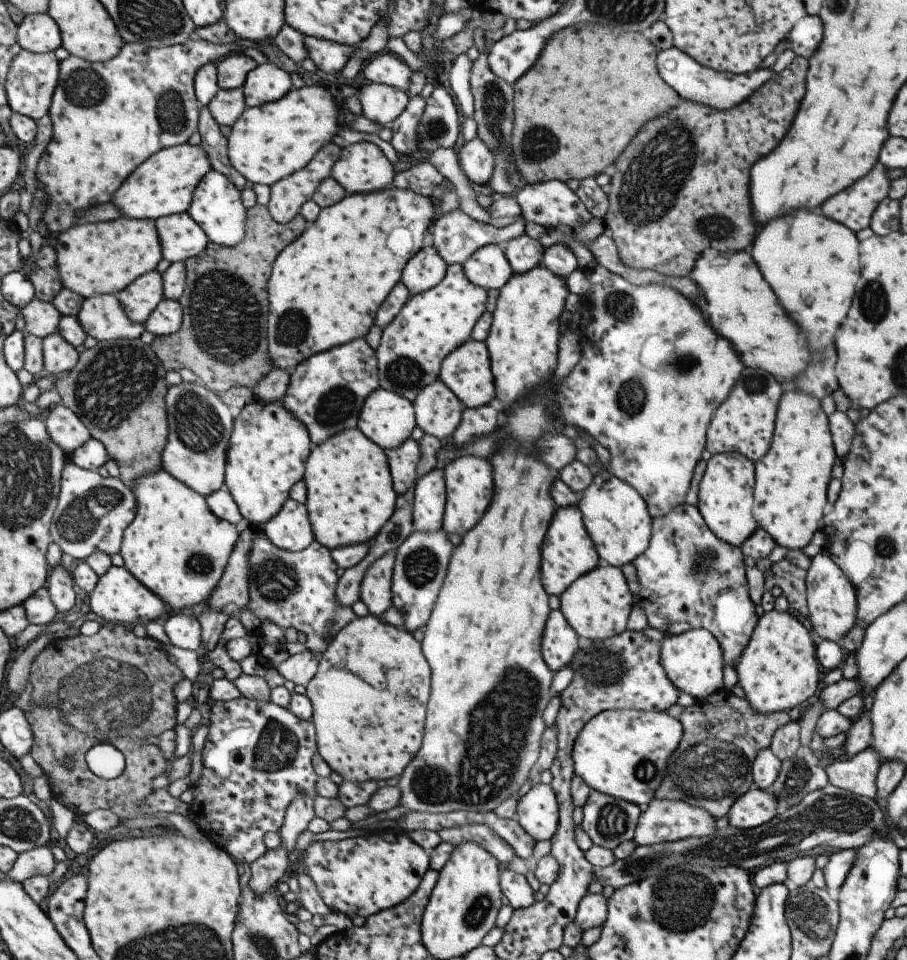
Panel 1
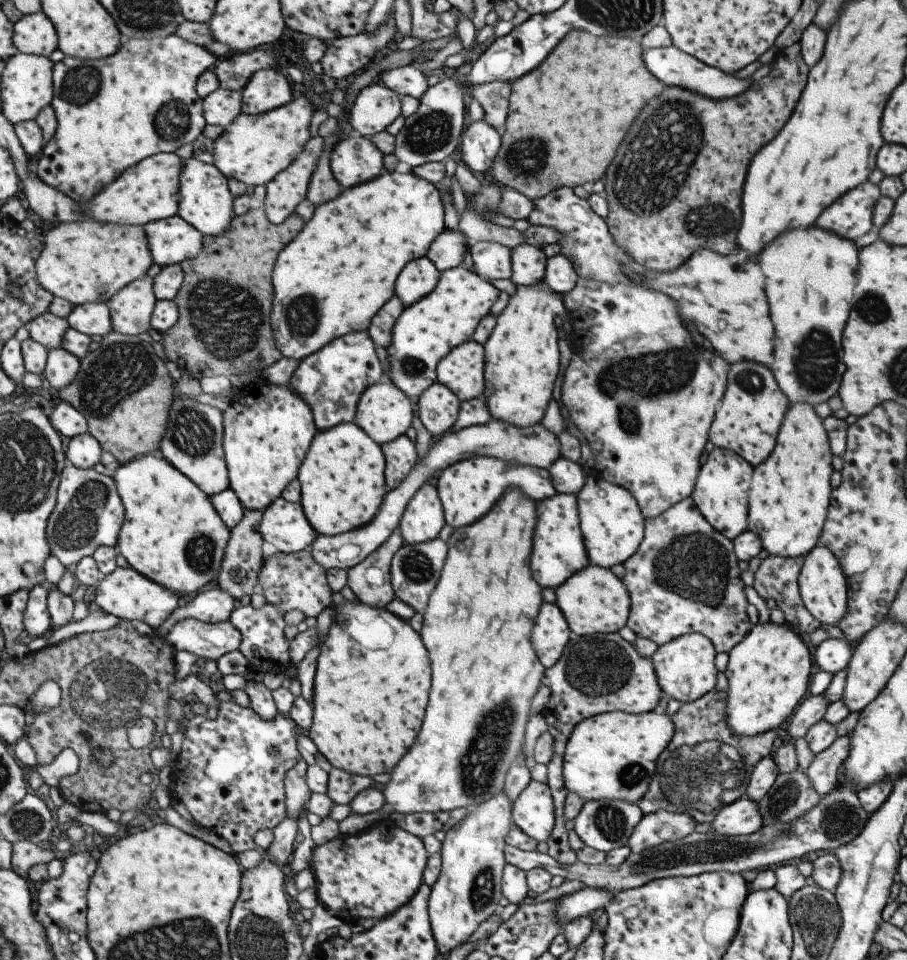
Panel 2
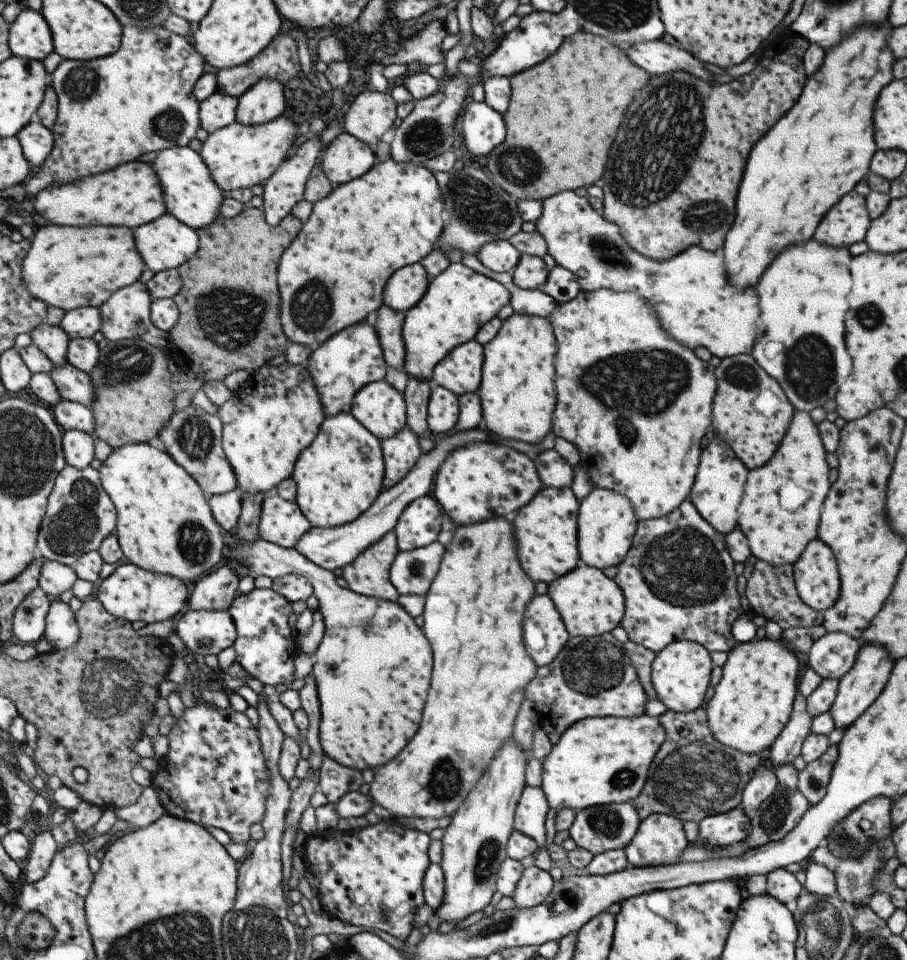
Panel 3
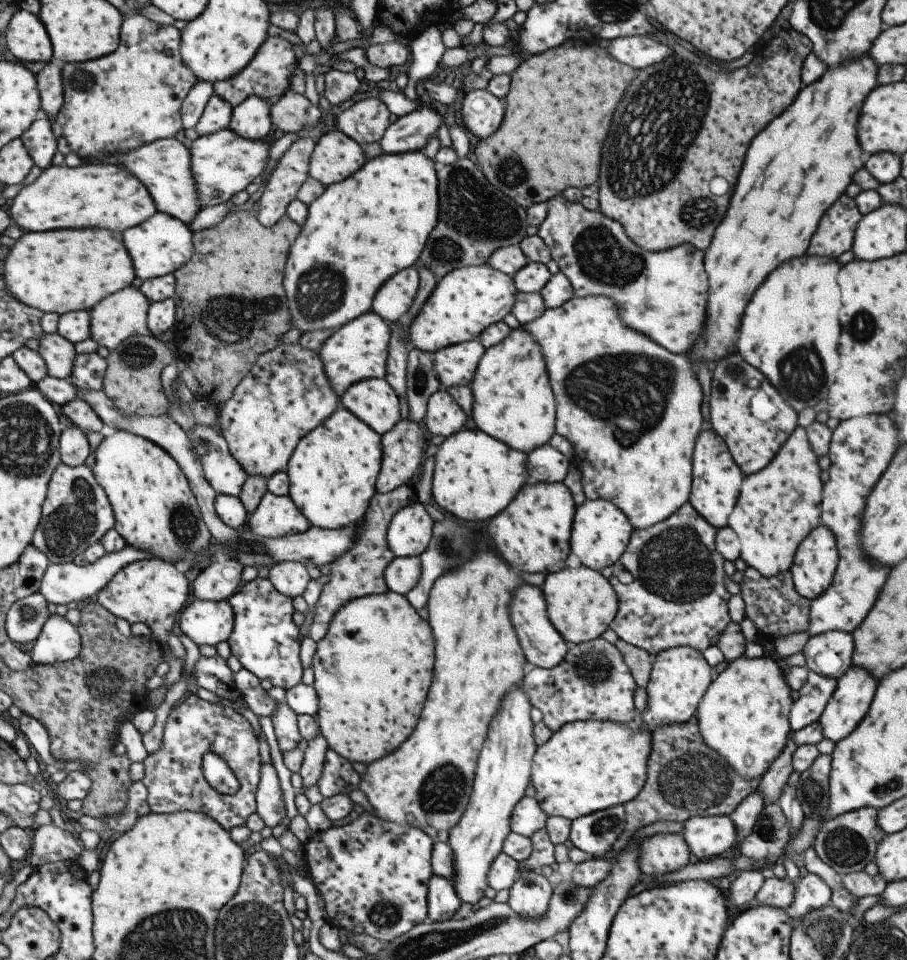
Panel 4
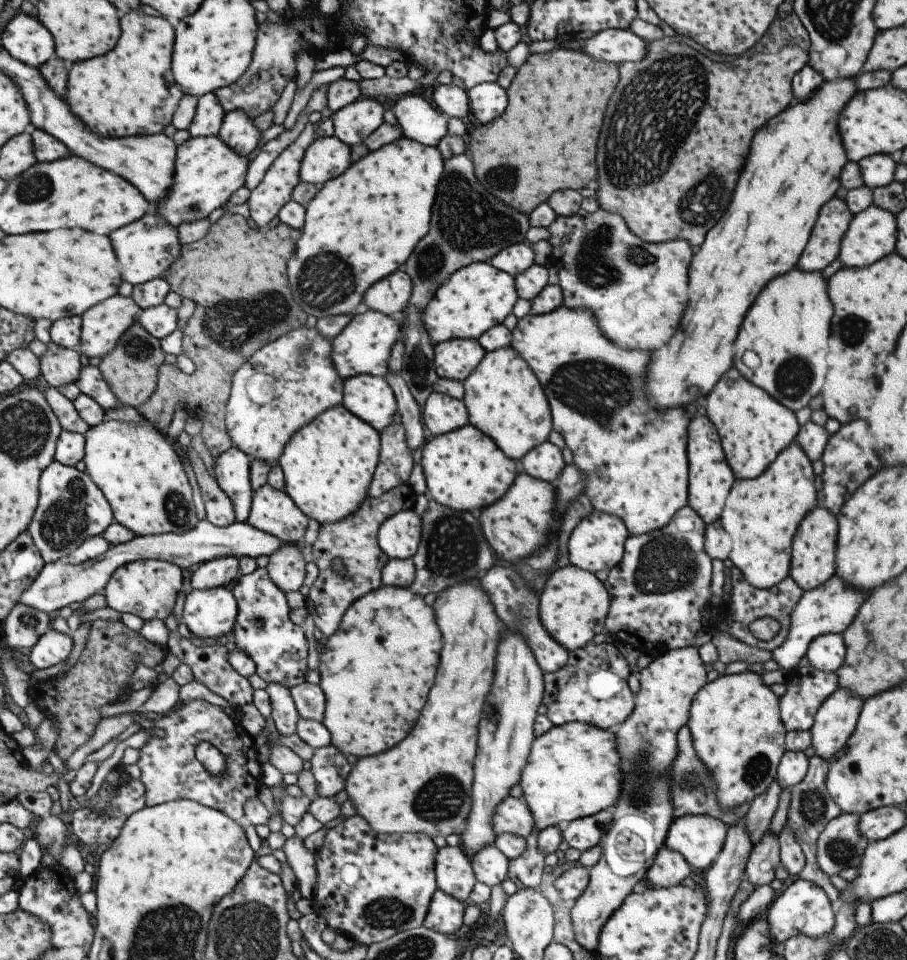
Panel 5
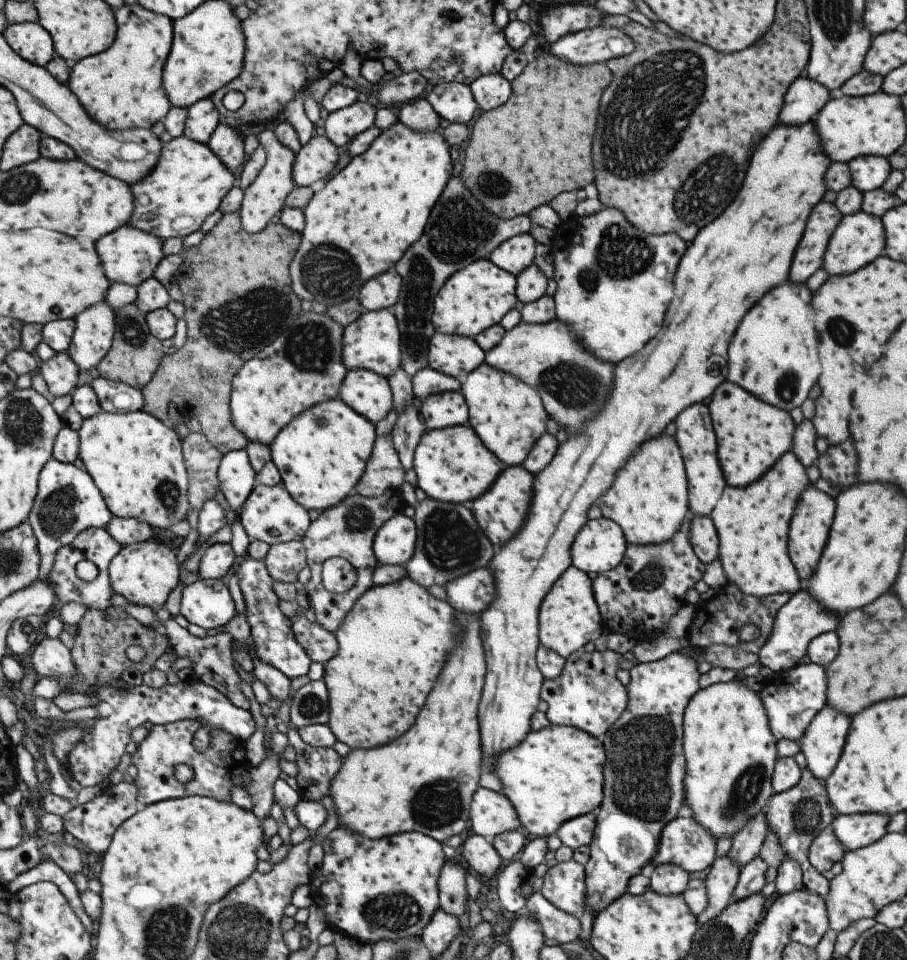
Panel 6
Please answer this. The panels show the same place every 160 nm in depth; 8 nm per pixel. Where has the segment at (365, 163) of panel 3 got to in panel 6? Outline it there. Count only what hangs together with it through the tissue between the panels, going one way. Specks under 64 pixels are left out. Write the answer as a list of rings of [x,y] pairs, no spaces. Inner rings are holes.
[[[314,134],[304,145],[301,145],[294,156],[292,179],[297,187],[310,187],[314,182],[327,180],[333,174],[337,162],[337,147],[331,144],[325,135]]]

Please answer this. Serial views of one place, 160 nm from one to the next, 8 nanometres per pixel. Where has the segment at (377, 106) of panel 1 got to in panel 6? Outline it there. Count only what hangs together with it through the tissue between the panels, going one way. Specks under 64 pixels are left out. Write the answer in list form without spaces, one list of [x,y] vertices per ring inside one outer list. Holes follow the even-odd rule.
[[[360,97],[353,104],[328,114],[323,124],[324,135],[336,147],[345,146],[354,136],[373,125],[375,111],[367,99]]]

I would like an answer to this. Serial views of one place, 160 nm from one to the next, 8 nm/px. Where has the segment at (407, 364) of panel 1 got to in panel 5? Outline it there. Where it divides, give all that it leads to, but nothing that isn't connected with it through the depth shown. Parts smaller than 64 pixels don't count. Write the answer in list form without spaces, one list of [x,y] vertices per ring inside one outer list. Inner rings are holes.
[[[488,261],[471,263],[451,273],[451,276],[434,292],[426,307],[422,310],[422,325],[433,345],[451,339],[475,339],[512,312],[518,296],[514,287],[514,278],[506,272],[493,268]]]

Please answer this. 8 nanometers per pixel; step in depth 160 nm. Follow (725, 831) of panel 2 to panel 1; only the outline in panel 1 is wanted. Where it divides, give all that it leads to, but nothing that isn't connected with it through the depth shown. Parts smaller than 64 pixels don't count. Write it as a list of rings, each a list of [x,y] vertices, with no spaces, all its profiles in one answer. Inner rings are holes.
[[[751,788],[735,799],[726,815],[729,825],[752,829],[767,824],[778,811],[775,796],[766,790]]]

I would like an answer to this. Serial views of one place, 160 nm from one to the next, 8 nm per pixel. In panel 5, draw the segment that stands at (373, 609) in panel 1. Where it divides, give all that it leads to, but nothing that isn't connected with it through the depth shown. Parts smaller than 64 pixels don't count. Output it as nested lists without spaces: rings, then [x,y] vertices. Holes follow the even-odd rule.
[[[405,483],[389,489],[380,497],[369,497],[349,516],[334,523],[320,525],[317,538],[312,543],[312,562],[318,568],[318,575],[304,598],[304,608],[313,619],[314,627],[326,637],[331,636],[339,626],[343,613],[360,596],[381,586],[380,572],[388,556],[379,548],[376,532],[379,525],[392,514],[401,511],[405,498],[415,495]],[[339,559],[341,574],[331,568],[332,560]]]

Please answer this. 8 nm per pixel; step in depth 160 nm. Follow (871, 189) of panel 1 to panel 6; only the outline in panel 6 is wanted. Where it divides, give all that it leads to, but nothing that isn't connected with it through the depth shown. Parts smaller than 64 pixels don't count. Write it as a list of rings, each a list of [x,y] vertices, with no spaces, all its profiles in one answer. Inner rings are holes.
[[[819,201],[819,204],[815,204],[793,254],[789,270],[791,282],[805,282],[817,268],[822,268],[825,247],[841,217],[842,214],[833,203]]]

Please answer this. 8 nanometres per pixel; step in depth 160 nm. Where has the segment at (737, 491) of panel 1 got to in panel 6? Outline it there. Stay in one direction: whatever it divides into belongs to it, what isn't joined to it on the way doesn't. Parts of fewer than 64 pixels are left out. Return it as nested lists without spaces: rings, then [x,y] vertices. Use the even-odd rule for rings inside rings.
[[[699,404],[689,406],[675,418],[675,426],[677,426],[675,442],[681,450],[686,474],[689,513],[695,517],[707,517],[726,485],[716,455],[716,436],[712,429],[708,408]]]

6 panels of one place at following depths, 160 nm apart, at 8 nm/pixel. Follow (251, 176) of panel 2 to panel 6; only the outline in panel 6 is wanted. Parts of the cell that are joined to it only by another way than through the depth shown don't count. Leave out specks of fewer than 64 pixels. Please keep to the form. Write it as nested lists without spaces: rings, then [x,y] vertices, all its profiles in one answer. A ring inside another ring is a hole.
[[[181,135],[173,137],[162,144],[161,155],[158,164],[141,182],[132,185],[135,195],[135,212],[130,223],[147,232],[154,233],[162,241],[169,237],[181,237],[198,230],[201,223],[209,214],[215,212],[221,199],[234,186],[234,178],[231,171],[224,167],[218,156],[206,145],[190,137]]]

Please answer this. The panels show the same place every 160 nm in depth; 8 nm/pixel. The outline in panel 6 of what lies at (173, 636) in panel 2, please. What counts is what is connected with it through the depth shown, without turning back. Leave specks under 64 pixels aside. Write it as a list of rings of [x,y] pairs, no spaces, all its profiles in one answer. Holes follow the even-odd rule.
[[[197,579],[182,588],[179,614],[192,625],[207,630],[225,626],[235,614],[226,581]]]

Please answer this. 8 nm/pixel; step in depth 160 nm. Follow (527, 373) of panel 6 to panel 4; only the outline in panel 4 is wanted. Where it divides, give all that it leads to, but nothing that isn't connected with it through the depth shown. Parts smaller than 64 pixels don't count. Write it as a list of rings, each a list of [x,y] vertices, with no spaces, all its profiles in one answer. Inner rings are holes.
[[[587,295],[586,297],[572,296],[561,306],[545,309],[535,320],[526,322],[519,326],[532,336],[536,343],[539,343],[543,360],[548,374],[548,381],[554,394],[556,402],[554,414],[554,429],[559,436],[564,436],[573,447],[576,454],[574,464],[581,473],[582,491],[585,499],[610,500],[627,517],[633,529],[642,529],[666,519],[673,514],[683,503],[688,502],[690,484],[692,481],[692,450],[693,442],[699,434],[701,420],[701,388],[693,374],[691,362],[681,354],[671,354],[665,348],[657,346],[655,342],[647,340],[647,336],[639,334],[632,328],[627,328],[620,319],[616,302],[608,296]]]

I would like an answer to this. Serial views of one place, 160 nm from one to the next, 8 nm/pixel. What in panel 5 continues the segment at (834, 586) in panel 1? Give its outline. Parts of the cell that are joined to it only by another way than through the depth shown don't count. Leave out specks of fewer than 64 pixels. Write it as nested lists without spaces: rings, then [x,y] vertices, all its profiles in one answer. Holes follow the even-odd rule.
[[[823,507],[811,509],[802,519],[793,535],[788,575],[803,591],[810,591],[825,583],[835,570],[836,516]]]

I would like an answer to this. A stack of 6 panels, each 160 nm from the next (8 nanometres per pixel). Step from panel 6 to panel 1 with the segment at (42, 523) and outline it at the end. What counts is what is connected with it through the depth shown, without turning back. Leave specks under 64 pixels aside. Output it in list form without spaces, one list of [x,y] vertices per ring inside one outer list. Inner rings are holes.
[[[69,461],[62,472],[61,494],[57,514],[54,515],[52,537],[65,553],[87,560],[97,551],[113,556],[122,552],[127,528],[138,513],[138,500],[131,485],[121,478],[103,478],[97,471],[81,468]]]

